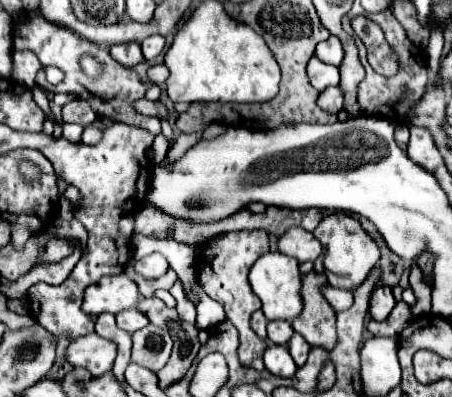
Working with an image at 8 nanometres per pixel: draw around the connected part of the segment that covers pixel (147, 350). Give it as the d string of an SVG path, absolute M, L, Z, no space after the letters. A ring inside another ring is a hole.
M149 323L147 327L133 333L131 359L151 371L159 371L169 359L171 345L173 345L173 339L167 333L167 329L161 329Z

